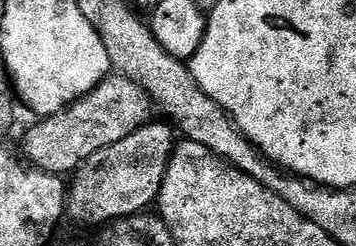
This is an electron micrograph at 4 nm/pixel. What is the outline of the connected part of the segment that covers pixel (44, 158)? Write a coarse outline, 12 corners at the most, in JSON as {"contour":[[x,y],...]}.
{"contour":[[107,77],[26,138],[25,161],[73,175],[152,118],[132,80]]}

